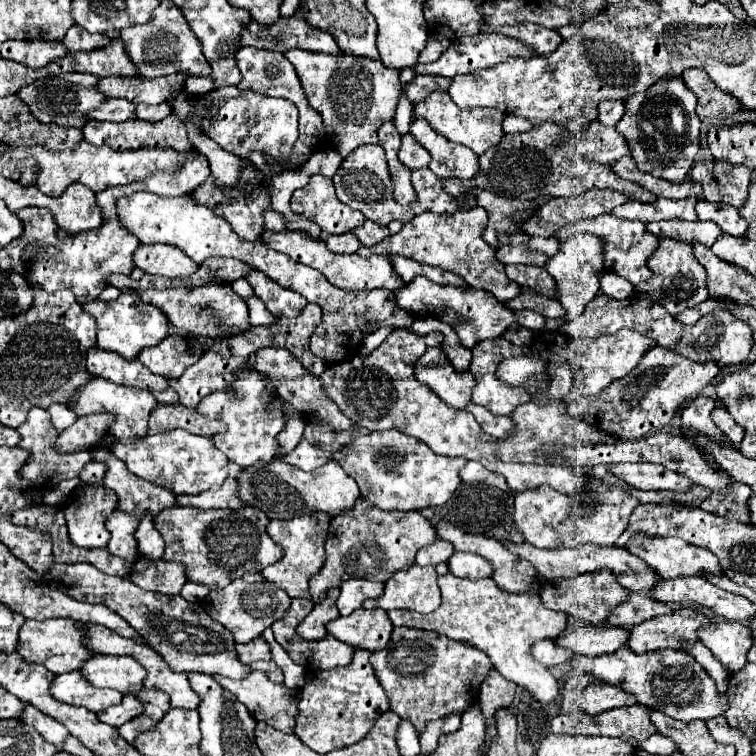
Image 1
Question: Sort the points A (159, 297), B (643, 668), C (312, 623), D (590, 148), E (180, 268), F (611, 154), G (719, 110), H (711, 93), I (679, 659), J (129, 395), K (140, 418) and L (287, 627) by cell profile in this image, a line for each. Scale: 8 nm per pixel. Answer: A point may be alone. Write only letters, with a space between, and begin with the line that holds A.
A
B I
C
D F
E
G H
J K
L

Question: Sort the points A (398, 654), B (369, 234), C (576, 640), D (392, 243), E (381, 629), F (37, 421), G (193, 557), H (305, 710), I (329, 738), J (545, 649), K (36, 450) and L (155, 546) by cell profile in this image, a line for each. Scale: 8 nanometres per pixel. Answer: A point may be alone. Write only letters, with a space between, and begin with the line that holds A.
A
B
C
D
E
F K
G
H I
J
L

